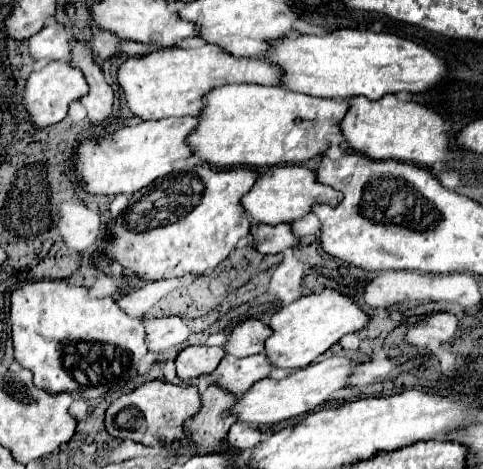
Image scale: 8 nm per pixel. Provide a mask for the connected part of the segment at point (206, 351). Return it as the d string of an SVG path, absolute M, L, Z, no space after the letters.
M187 346L183 348L177 358L175 358L175 368L179 380L195 380L203 374L211 374L217 364L223 358L221 348L211 348L211 346Z

